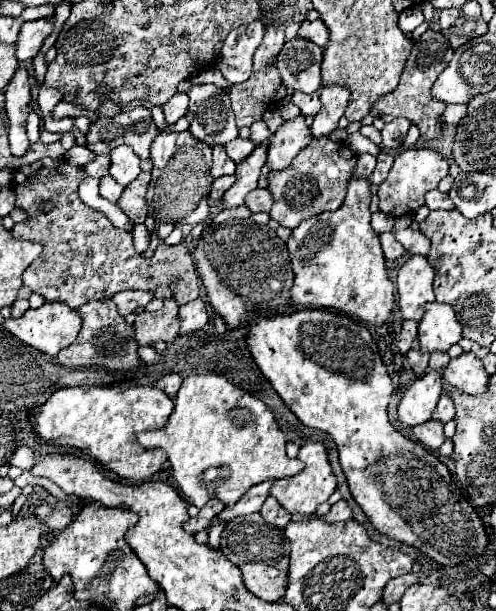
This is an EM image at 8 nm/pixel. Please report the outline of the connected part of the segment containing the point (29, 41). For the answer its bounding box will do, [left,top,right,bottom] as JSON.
[17,18,55,60]

